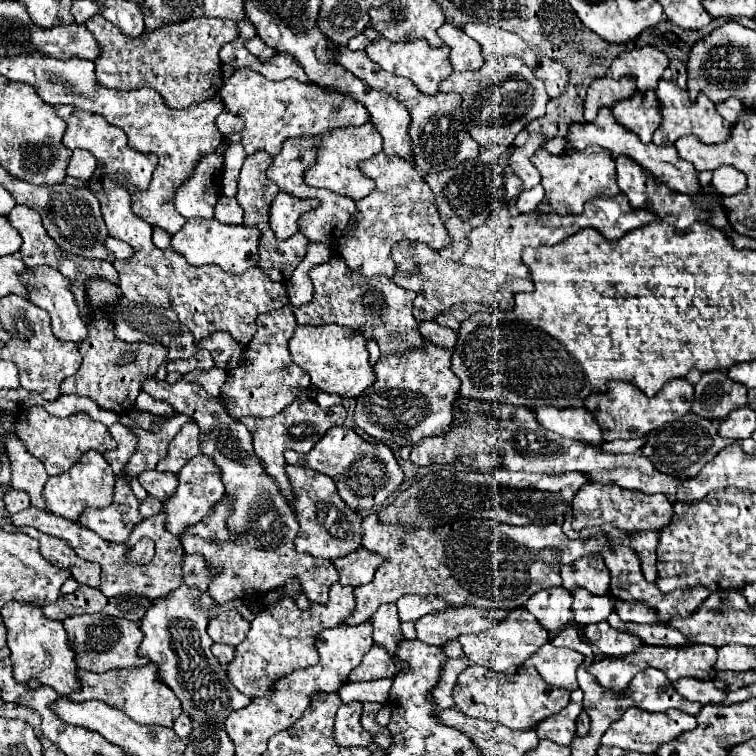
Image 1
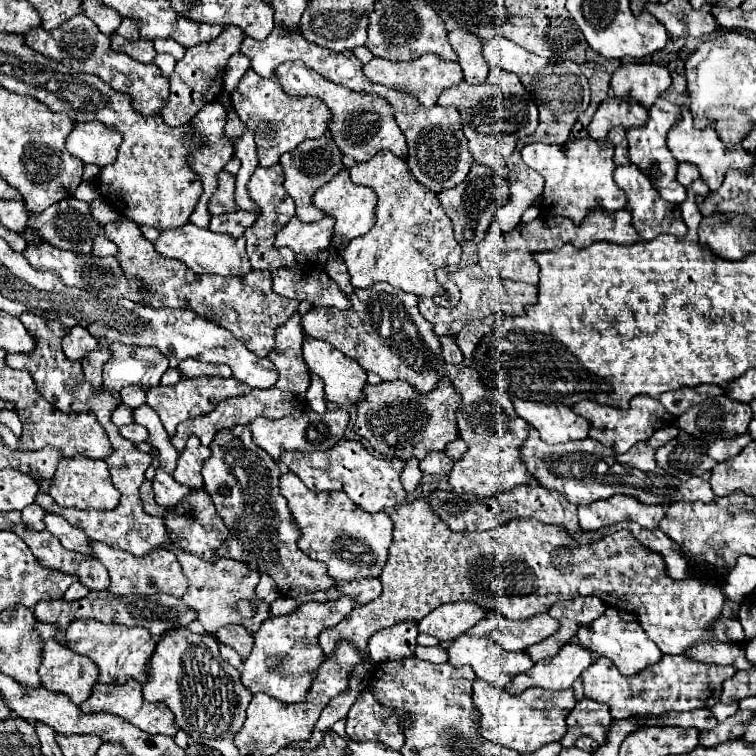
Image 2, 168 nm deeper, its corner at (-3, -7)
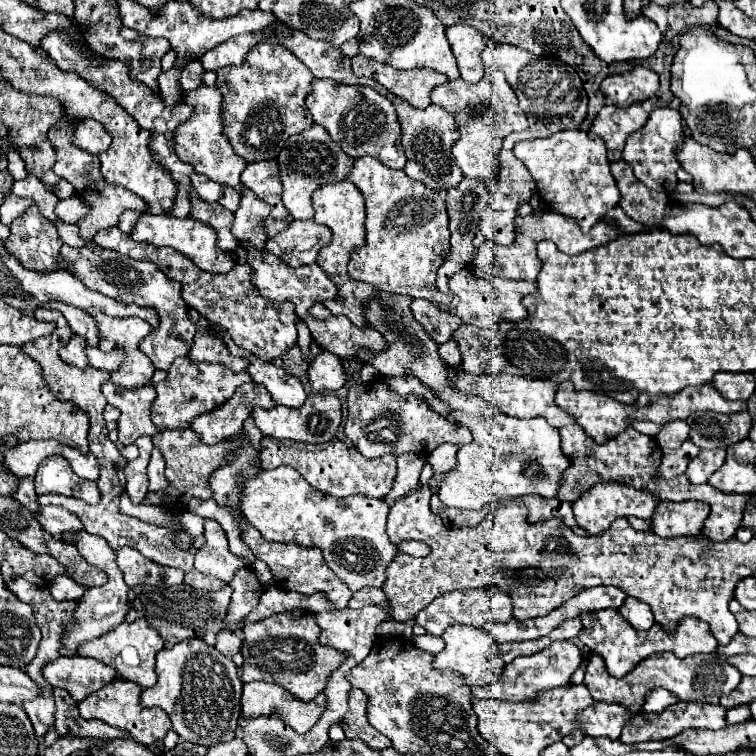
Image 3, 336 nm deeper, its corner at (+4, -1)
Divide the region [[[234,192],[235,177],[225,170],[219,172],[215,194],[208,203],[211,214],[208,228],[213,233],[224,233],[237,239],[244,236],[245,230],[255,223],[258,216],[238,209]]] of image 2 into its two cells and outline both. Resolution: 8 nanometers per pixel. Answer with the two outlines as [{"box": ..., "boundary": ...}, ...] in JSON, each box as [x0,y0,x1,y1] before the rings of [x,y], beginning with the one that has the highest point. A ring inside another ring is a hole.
[{"box":[208,170,238,216],"boundary":[[[225,170],[219,172],[215,194],[211,196],[208,203],[211,216],[238,210],[234,192],[235,177]]]},{"box":[208,209,257,239],"boundary":[[[238,209],[233,212],[211,216],[208,228],[213,233],[224,233],[237,239],[244,236],[245,230],[251,227],[257,219],[256,214]]]}]

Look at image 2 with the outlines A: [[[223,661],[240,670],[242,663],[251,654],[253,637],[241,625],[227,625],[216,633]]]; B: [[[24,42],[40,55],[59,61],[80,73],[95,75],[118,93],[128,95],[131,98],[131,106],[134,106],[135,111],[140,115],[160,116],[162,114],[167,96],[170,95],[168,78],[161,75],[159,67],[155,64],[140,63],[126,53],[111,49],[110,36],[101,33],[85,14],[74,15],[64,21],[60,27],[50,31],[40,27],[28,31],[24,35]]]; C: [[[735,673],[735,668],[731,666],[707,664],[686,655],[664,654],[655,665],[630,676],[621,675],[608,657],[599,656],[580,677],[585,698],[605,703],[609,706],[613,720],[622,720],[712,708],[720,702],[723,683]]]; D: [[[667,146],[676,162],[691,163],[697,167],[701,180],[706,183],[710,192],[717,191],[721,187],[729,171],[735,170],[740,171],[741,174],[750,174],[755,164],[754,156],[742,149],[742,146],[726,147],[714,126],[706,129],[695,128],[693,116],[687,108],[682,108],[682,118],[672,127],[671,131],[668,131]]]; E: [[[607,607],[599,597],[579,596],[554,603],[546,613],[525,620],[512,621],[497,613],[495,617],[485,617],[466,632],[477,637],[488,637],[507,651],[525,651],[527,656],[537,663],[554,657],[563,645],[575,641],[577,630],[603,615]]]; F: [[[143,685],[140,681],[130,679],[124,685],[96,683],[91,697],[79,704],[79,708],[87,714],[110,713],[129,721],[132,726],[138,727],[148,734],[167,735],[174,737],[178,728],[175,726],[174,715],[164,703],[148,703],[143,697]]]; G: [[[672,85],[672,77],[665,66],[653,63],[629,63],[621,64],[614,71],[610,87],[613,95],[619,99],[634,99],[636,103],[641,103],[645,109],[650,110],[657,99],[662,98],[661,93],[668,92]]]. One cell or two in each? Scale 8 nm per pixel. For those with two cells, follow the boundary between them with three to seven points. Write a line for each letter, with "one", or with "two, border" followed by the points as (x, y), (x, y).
A: two, border (219, 642), (228, 644), (243, 660)
B: one
C: one
D: one
E: two, border (546, 612), (557, 620), (558, 628), (540, 642), (531, 644), (525, 651)
F: one
G: one

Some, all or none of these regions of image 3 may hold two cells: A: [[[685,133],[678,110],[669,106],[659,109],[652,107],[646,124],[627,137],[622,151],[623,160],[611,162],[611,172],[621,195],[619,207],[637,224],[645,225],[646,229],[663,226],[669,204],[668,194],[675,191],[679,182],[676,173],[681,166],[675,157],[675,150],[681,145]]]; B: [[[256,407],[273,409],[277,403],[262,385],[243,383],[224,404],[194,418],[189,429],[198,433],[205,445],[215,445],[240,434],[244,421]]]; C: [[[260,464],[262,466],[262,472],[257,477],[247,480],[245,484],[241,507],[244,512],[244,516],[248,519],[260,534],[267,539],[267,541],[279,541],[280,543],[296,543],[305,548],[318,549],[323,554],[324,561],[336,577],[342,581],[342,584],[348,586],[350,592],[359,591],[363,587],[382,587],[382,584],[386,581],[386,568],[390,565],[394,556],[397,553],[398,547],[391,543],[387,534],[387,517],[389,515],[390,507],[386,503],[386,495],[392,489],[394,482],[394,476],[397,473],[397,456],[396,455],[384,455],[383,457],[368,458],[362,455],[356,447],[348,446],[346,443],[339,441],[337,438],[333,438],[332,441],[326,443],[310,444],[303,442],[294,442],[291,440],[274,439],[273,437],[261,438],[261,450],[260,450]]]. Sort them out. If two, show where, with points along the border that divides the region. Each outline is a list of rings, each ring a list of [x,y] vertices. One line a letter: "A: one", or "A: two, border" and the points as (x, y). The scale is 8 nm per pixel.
A: two, border (622, 160), (630, 167), (633, 174), (649, 188), (667, 195)
B: one
C: two, border (263, 470), (288, 465), (311, 486), (333, 496), (364, 494), (384, 499)

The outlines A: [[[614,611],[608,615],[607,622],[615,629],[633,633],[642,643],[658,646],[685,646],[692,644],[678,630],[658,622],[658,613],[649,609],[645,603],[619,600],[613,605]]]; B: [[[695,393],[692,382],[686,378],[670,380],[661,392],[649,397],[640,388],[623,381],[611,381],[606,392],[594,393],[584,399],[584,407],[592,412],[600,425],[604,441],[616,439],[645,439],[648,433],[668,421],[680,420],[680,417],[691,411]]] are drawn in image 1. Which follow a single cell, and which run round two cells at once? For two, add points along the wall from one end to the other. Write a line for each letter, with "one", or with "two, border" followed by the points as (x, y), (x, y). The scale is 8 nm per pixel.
A: two, border (614, 610), (626, 622), (637, 622), (640, 624), (658, 622)
B: one

